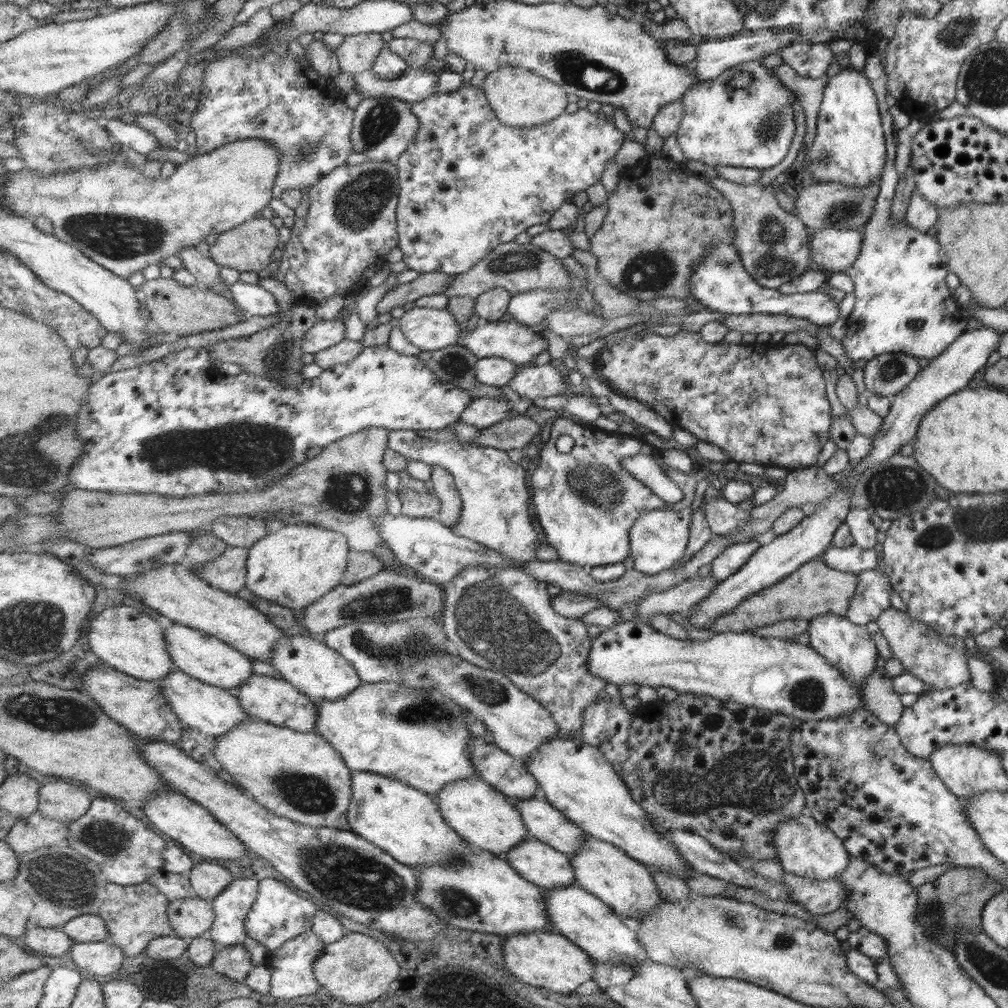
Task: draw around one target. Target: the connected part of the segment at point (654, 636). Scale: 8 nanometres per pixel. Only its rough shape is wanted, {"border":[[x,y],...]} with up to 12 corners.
{"border":[[636,620],[593,639],[609,684],[668,686],[807,722],[858,688],[811,647]]}

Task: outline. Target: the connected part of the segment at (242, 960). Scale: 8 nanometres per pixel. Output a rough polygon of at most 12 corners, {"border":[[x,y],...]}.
{"border":[[245,945],[220,947],[211,966],[231,982],[254,968]]}

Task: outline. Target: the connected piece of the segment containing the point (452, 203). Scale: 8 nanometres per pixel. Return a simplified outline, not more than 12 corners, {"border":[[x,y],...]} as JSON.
{"border":[[483,88],[410,103],[406,268],[469,272],[601,182],[586,108],[507,126]]}

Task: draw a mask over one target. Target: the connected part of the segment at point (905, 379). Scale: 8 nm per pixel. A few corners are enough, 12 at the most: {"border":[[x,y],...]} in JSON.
{"border":[[883,353],[866,361],[865,390],[891,397],[920,369],[915,357]]}

